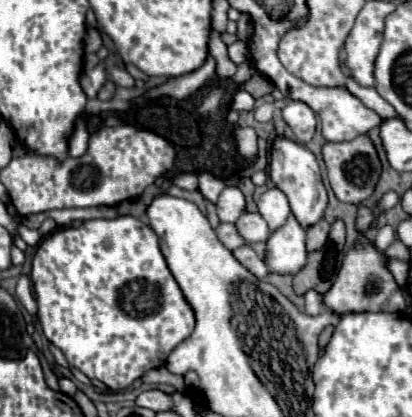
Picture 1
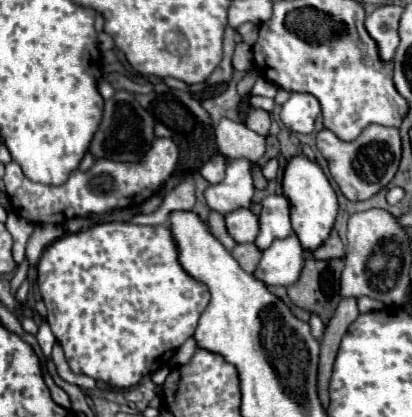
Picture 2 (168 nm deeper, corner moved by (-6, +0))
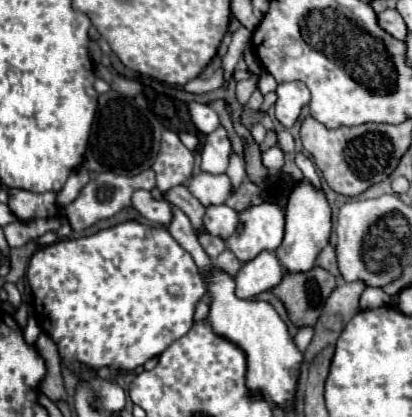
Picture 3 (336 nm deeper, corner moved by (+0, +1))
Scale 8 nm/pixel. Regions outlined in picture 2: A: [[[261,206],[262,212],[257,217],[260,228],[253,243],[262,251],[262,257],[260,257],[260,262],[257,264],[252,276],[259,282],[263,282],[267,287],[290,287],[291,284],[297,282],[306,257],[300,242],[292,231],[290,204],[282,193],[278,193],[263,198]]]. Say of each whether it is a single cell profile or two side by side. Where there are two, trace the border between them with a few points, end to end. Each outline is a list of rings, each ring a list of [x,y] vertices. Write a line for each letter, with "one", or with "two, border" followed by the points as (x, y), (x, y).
A: two, border (292, 233), (285, 237), (277, 238), (262, 251)

